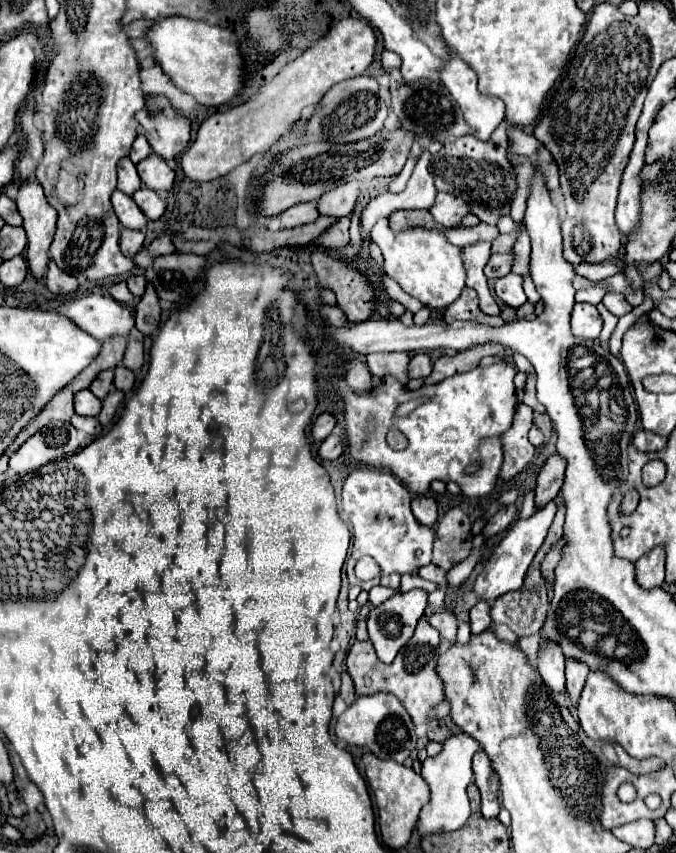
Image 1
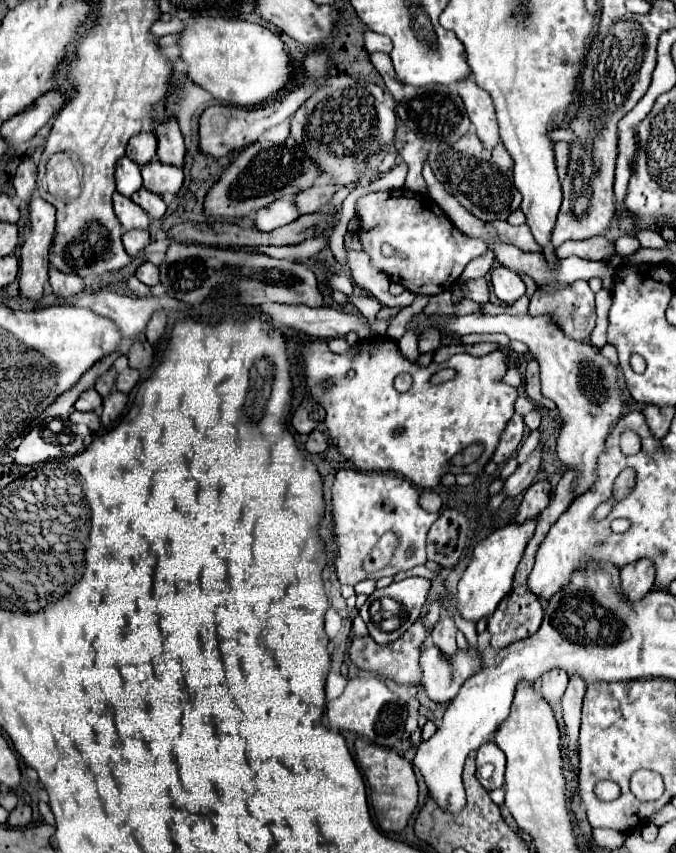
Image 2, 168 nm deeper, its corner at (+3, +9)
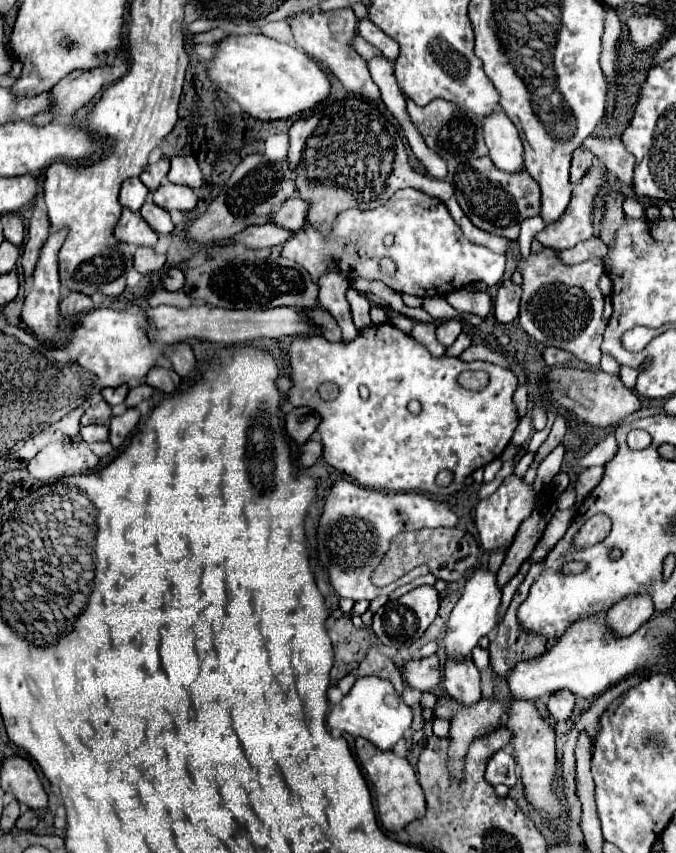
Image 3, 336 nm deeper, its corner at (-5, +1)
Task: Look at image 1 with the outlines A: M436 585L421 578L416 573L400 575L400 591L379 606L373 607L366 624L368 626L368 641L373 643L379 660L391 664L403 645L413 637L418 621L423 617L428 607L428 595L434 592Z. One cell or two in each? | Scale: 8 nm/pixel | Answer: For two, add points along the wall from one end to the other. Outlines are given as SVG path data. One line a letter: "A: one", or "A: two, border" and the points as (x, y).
A: two, border (400, 591), (421, 588), (428, 594)

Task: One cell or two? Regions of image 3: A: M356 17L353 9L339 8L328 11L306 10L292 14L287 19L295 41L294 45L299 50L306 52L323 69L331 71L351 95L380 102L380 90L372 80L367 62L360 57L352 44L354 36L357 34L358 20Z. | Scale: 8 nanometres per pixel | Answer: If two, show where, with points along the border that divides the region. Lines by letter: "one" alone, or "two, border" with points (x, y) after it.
A: one

